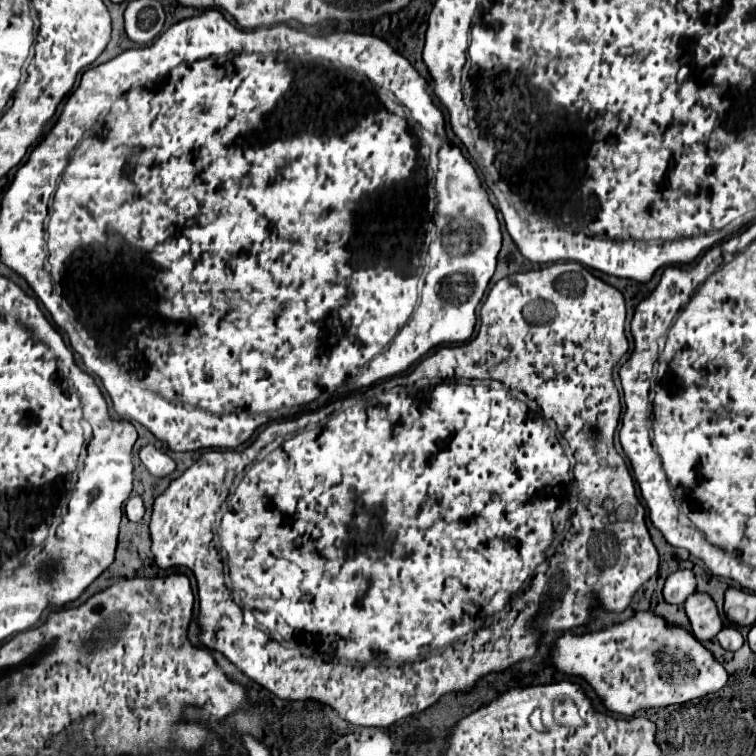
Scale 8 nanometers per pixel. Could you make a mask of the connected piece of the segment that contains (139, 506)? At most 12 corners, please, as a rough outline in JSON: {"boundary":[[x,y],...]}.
{"boundary":[[132,496],[126,504],[126,516],[132,522],[142,520],[144,502]]}

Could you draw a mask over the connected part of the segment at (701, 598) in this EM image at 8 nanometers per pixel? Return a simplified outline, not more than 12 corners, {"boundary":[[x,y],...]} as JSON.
{"boundary":[[694,592],[684,608],[692,634],[700,642],[722,630],[716,604]]}

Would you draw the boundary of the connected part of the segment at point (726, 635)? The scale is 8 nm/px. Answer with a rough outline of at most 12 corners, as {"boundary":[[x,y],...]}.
{"boundary":[[724,628],[718,642],[724,650],[736,652],[744,640],[736,628]]}

